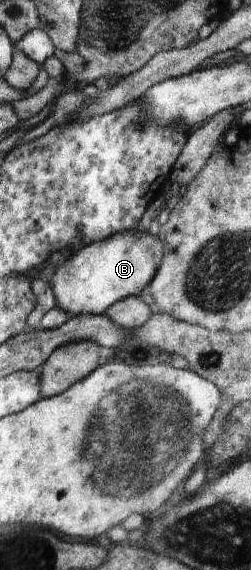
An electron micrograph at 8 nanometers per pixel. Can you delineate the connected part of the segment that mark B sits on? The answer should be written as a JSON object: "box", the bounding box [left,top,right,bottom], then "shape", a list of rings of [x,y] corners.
{"box":[50,231,164,316],"shape":[[[148,231],[118,233],[100,242],[89,243],[57,263],[50,275],[56,306],[71,316],[105,314],[123,298],[139,296],[158,271],[164,254],[163,243]]]}

